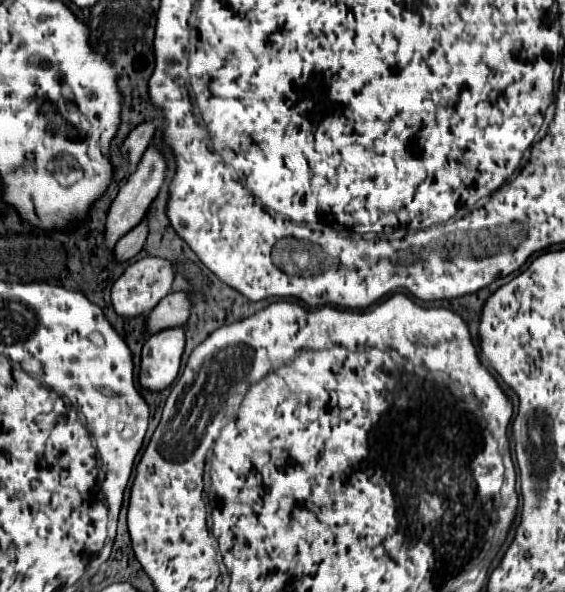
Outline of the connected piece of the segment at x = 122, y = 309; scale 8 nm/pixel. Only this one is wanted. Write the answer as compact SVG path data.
M144 257L136 263L132 263L122 277L114 283L112 287L112 305L118 315L122 317L136 317L142 313L152 311L162 297L166 297L172 289L174 281L174 267L170 261L160 259L160 257Z

